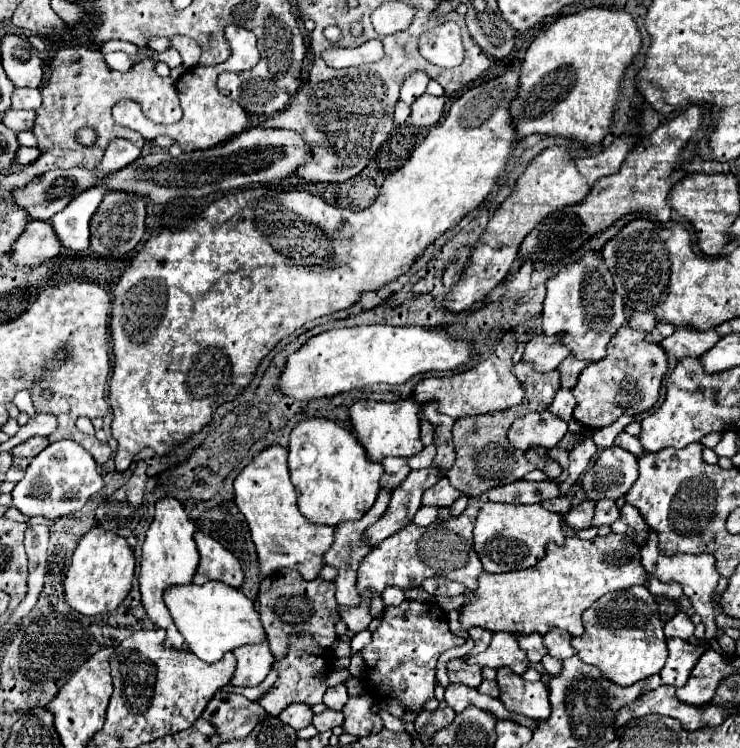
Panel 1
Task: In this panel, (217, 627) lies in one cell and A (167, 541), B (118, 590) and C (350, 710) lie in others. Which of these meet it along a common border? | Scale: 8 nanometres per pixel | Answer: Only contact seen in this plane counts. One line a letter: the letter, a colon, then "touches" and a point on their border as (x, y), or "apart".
A: touches (170, 614)
B: apart
C: apart

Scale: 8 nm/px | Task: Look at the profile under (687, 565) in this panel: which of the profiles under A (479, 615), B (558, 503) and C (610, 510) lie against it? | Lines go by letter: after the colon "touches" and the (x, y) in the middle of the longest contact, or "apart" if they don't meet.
A: touches (641, 562)
B: apart
C: apart

